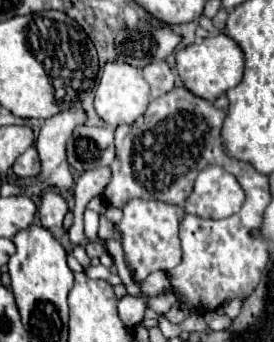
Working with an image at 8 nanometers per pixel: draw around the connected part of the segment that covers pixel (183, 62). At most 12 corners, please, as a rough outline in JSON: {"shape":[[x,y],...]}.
{"shape":[[226,34],[176,52],[184,86],[214,102],[244,76]]}

